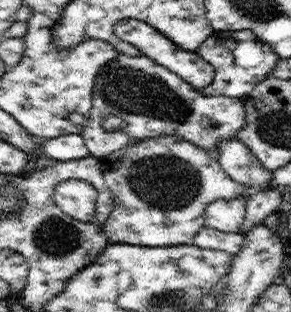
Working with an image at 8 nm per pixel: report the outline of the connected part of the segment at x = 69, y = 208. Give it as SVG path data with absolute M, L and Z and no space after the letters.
M69 179L59 183L53 191L55 204L81 222L93 222L97 190L85 180Z

